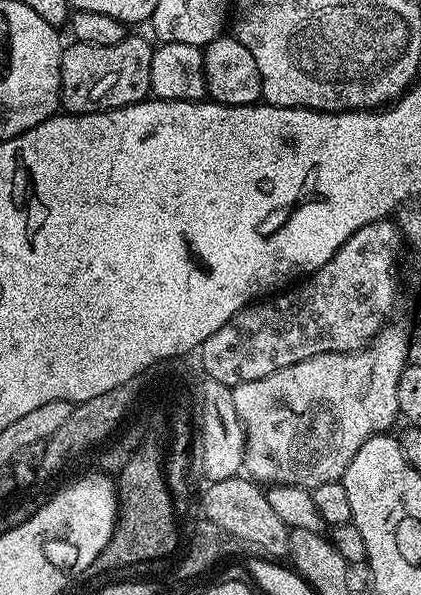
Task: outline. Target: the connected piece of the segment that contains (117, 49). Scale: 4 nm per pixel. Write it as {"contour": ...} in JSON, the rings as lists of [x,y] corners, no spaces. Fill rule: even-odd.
{"contour":[[[125,37],[124,41],[109,46],[95,46],[73,41],[72,46],[65,45],[60,56],[60,100],[63,109],[69,114],[97,114],[103,110],[121,110],[123,106],[132,106],[135,102],[145,101],[149,97],[150,60],[153,43],[144,38]]]}

